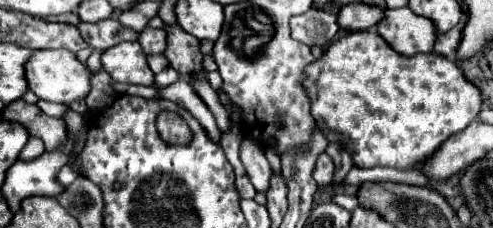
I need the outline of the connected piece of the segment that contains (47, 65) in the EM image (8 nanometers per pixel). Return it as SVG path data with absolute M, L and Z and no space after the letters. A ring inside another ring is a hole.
M38 49L32 51L30 59L26 61L26 81L28 89L34 91L40 99L70 105L76 99L84 99L90 93L90 71L82 65L74 53L64 49Z

